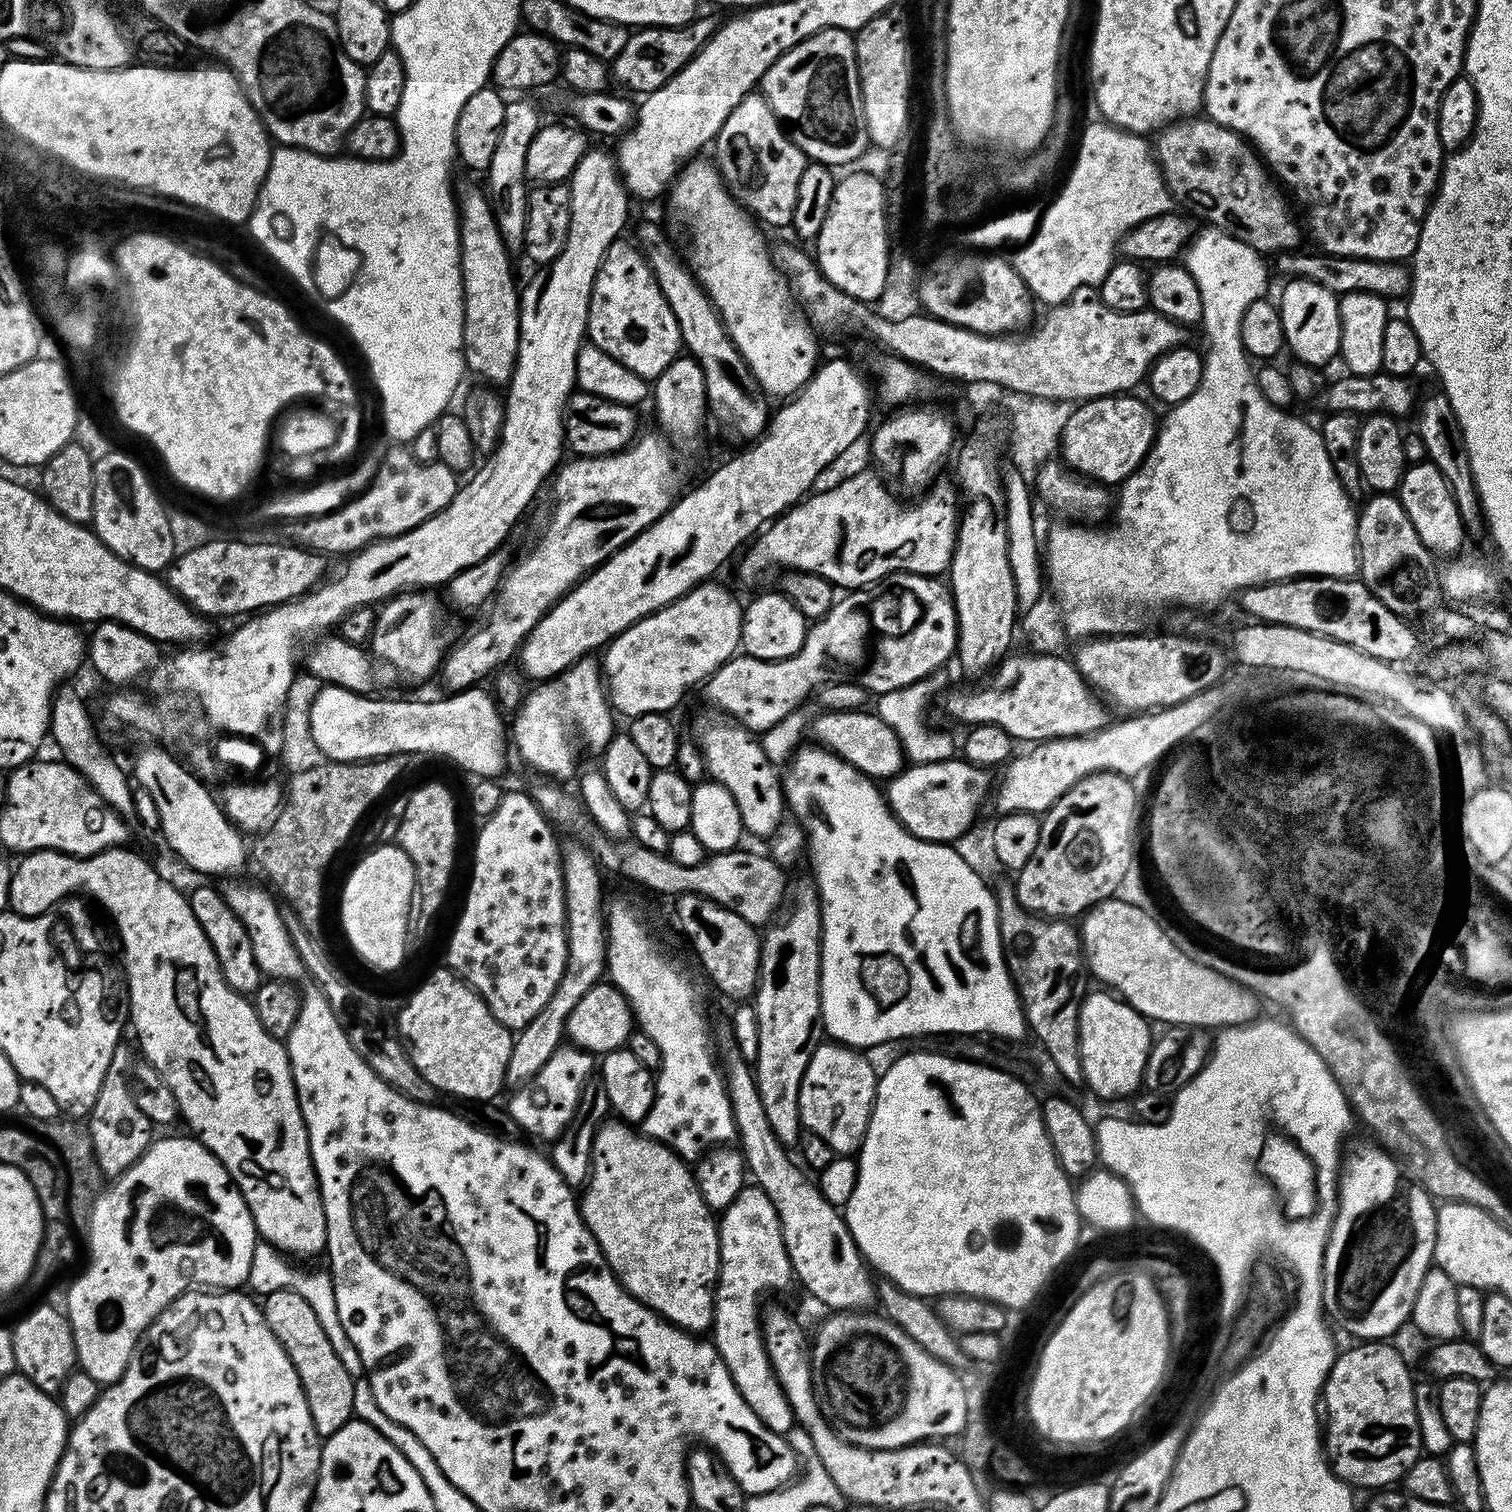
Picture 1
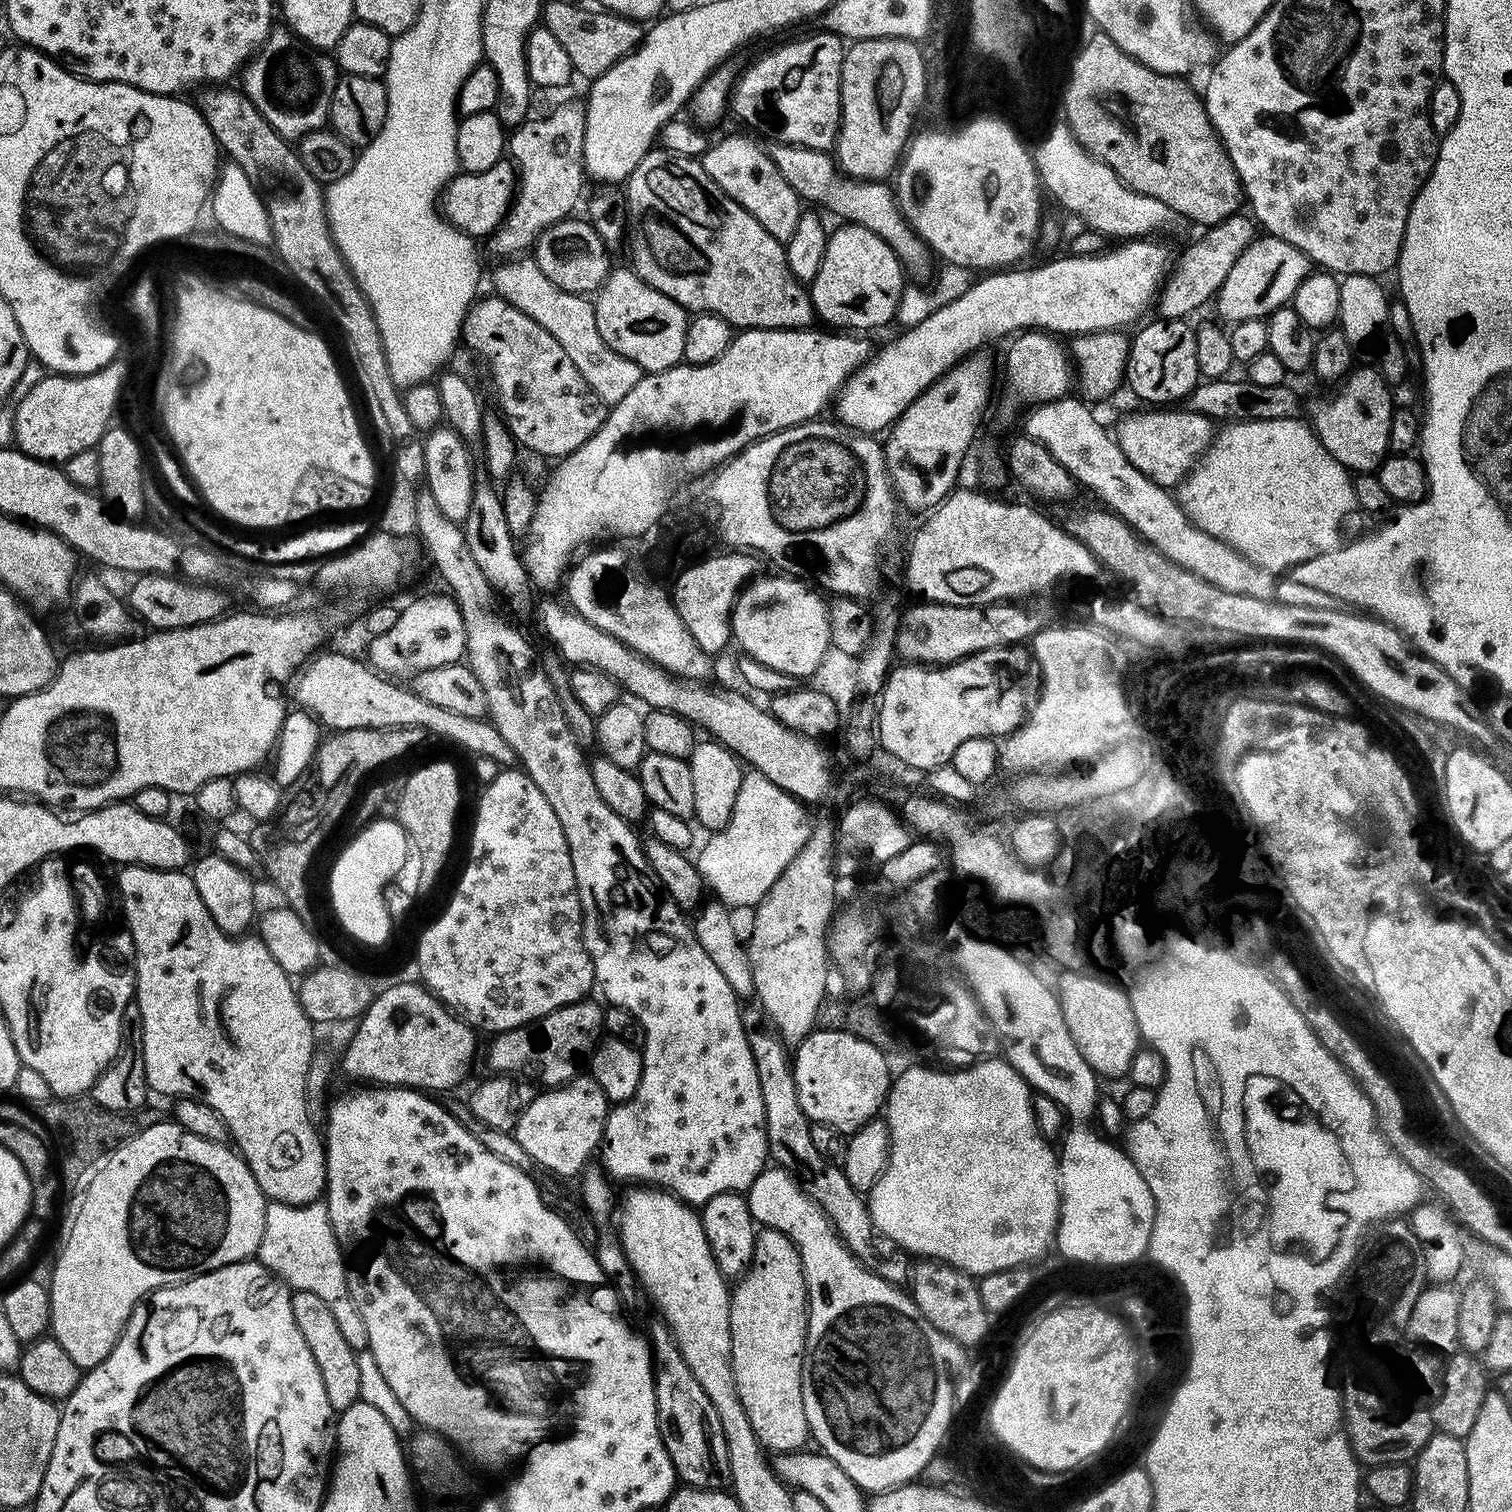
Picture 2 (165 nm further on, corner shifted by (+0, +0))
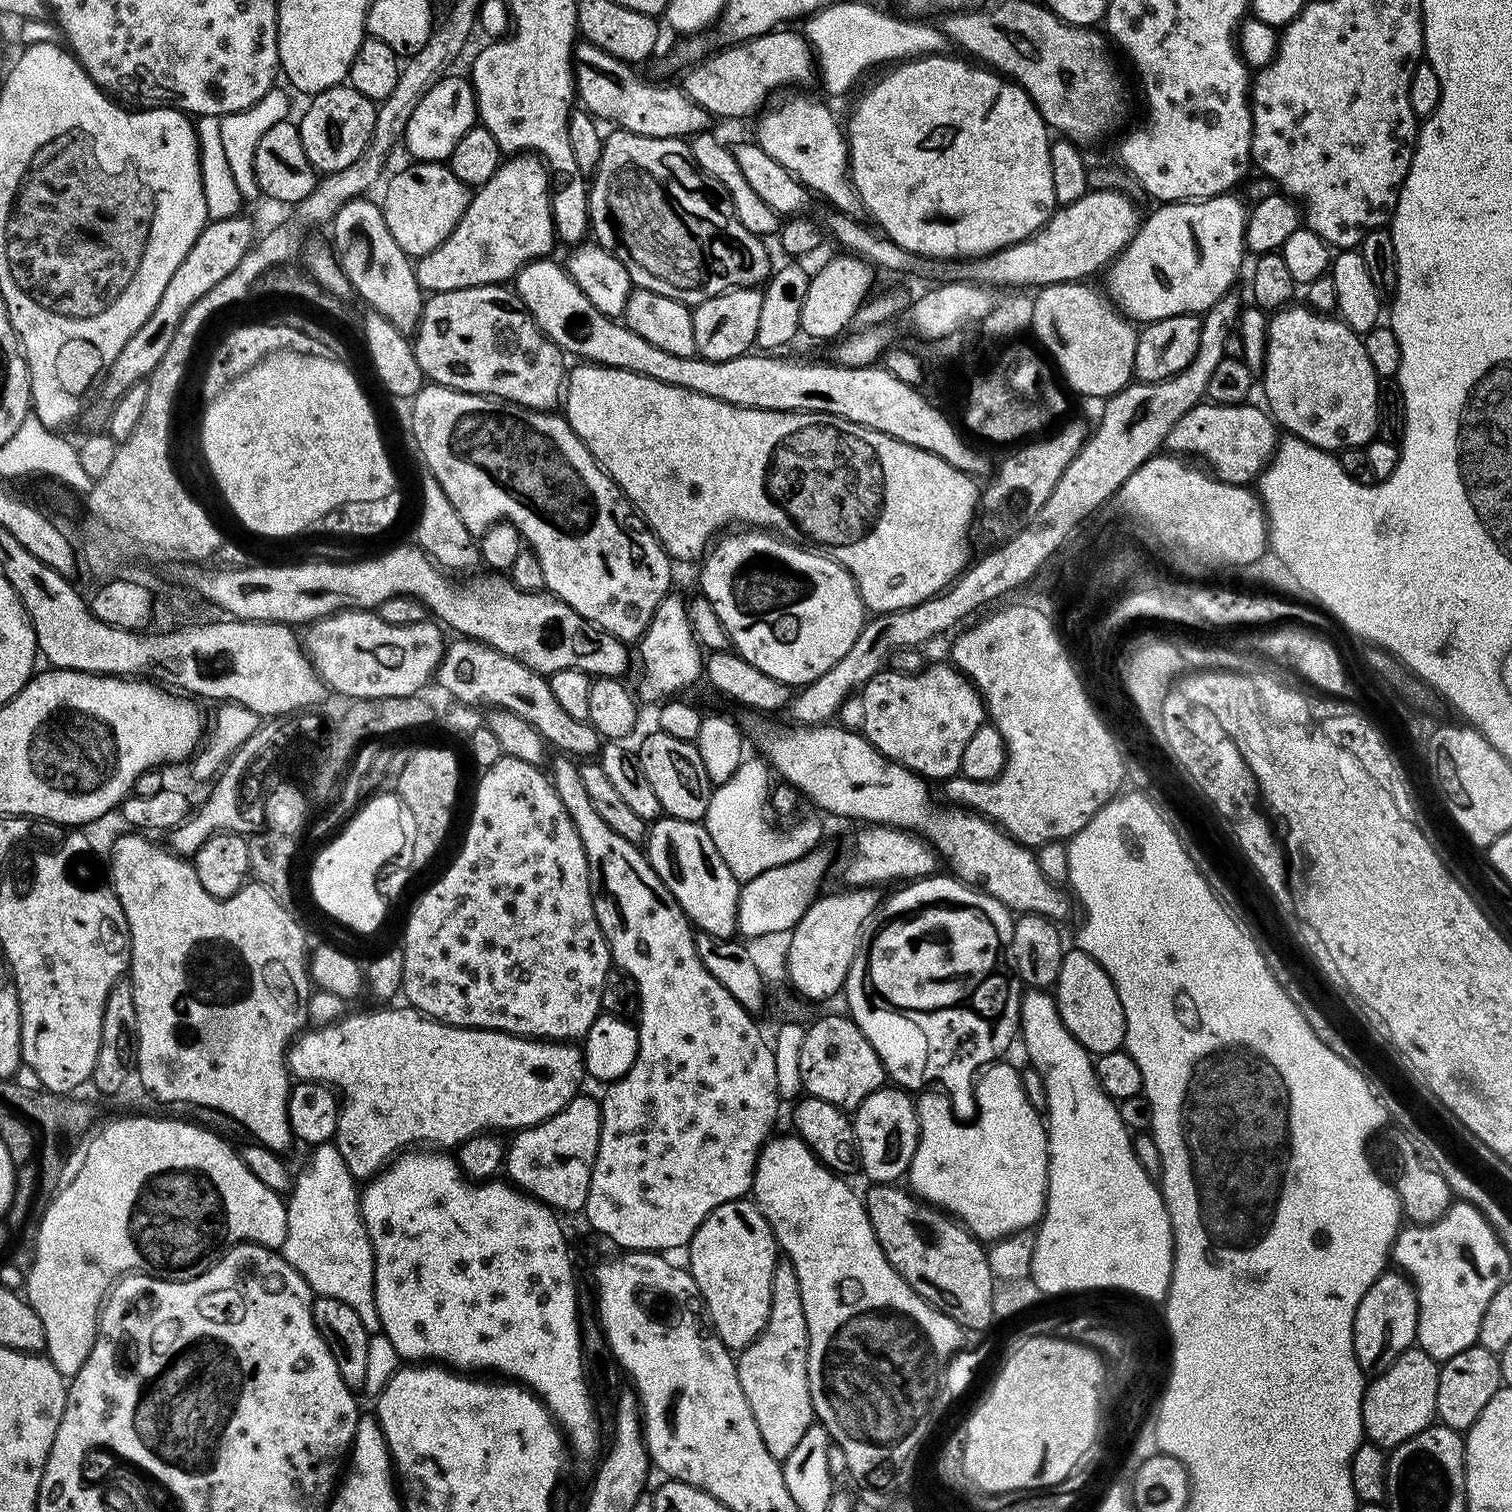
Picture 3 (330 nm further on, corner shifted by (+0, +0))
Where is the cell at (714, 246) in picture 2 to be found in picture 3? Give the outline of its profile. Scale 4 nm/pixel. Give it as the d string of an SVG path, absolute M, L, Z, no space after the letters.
M612 130L609 136L603 137L601 160L594 178L596 188L604 195L604 204L620 231L620 240L628 251L627 259L633 265L636 263L646 275L656 279L650 284L651 291L695 306L703 302L706 294L713 289L723 289L724 279L729 280L729 285L750 288L763 285L769 279L770 271L768 252L763 242L755 236L752 228L742 226L740 220L730 215L723 187L696 167L688 157L689 152L689 145L675 136L650 138L633 132Z

